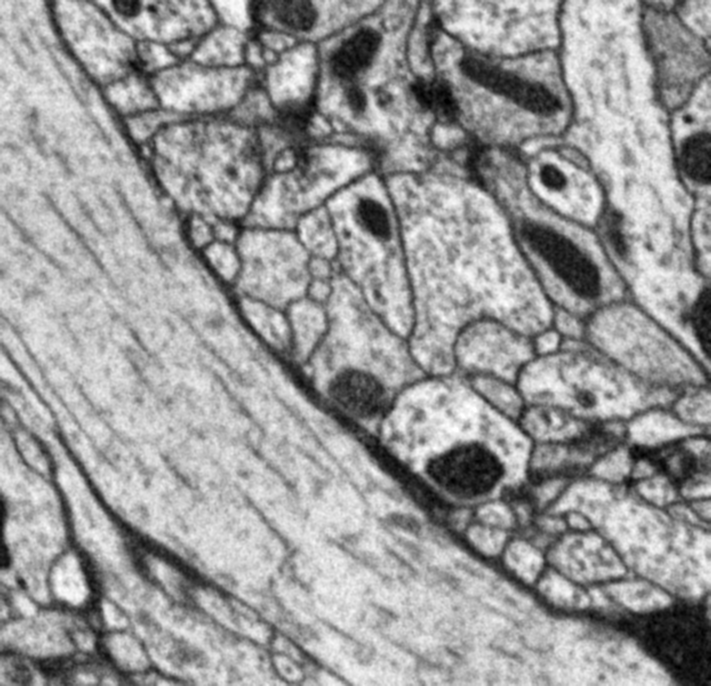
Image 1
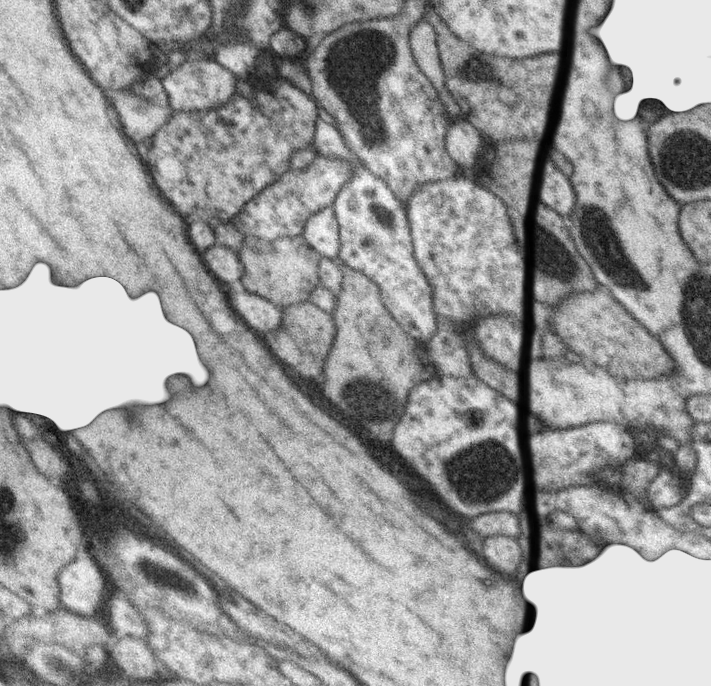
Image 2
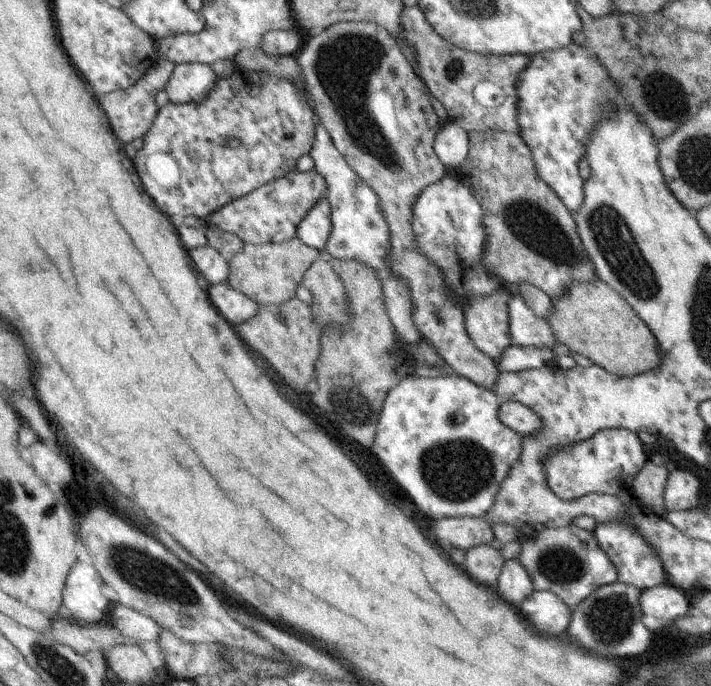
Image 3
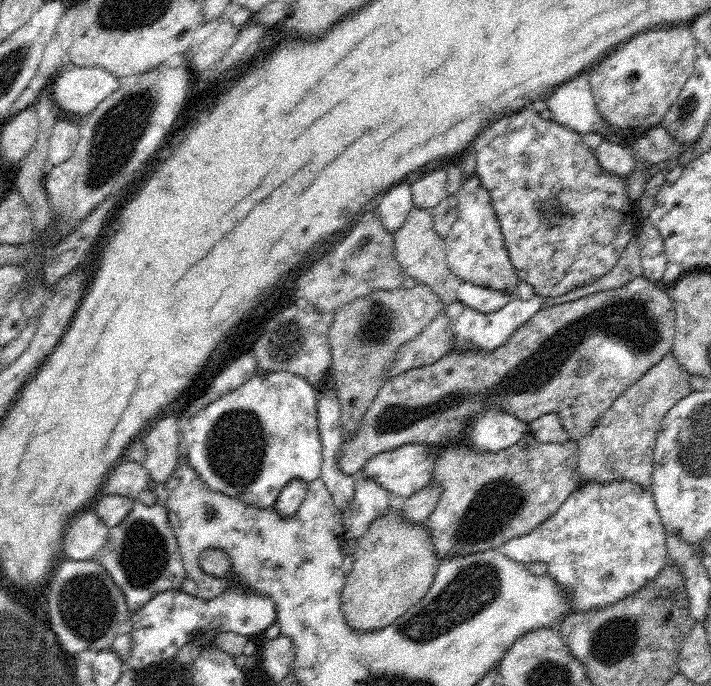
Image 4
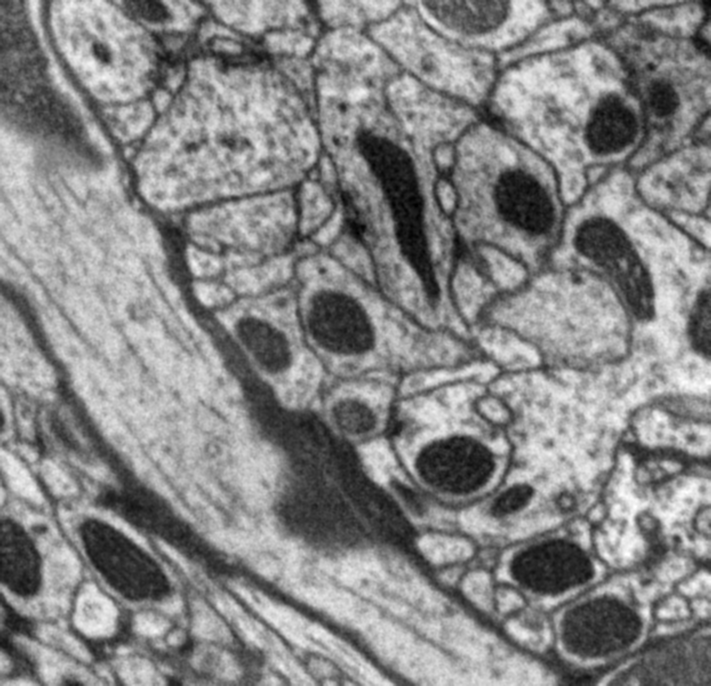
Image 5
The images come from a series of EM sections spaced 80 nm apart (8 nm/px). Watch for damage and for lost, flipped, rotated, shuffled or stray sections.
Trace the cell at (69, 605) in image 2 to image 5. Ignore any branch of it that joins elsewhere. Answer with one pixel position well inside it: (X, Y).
(97, 616)

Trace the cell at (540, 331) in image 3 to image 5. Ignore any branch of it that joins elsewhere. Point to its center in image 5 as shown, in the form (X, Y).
(512, 354)

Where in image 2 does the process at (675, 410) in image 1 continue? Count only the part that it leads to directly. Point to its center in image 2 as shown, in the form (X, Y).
(707, 410)

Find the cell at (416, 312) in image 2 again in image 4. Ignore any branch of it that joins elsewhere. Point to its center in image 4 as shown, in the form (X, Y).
(470, 330)

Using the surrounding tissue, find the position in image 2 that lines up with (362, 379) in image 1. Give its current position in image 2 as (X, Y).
(378, 380)

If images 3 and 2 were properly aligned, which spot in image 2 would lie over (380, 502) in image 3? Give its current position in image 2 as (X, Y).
(397, 503)

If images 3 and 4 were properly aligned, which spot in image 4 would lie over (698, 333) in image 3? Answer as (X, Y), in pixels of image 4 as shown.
(381, 685)

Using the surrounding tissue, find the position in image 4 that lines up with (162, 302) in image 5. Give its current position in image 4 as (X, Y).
(388, 148)

